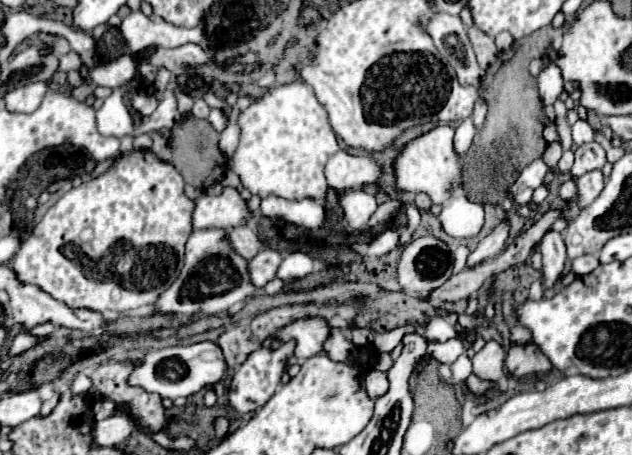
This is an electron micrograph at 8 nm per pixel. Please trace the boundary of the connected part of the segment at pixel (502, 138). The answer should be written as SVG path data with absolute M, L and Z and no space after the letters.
M548 25L520 41L514 41L510 55L502 61L500 69L486 75L480 97L488 103L488 115L484 127L474 139L472 149L466 153L462 171L464 191L470 201L496 203L506 195L506 189L514 183L518 171L522 171L534 159L542 157L546 149L546 141L542 137L546 117L542 111L542 99L538 95L538 81L530 75L528 65L530 57L542 57L546 47L554 41L554 35L562 35L562 29Z

